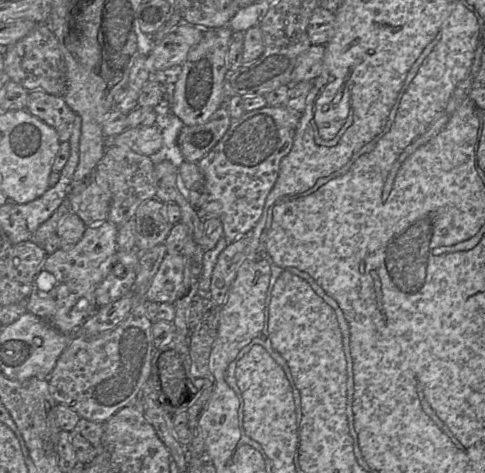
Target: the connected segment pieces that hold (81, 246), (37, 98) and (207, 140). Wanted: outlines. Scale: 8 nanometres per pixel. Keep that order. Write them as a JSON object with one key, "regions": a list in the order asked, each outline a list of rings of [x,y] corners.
{"regions":[[[[106,220],[97,225],[87,226],[81,240],[69,250],[59,248],[47,255],[38,268],[38,272],[51,273],[55,277],[55,284],[49,291],[43,291],[37,287],[34,279],[32,291],[26,301],[27,311],[59,331],[73,336],[98,309],[95,290],[106,277],[111,258],[118,250],[117,236],[118,226]]],[[[43,90],[30,91],[27,108],[31,115],[53,127],[60,142],[67,142],[72,134],[75,112],[62,96],[55,96]]],[[[222,105],[206,122],[185,125],[178,136],[182,157],[188,162],[198,163],[225,135],[231,121],[227,106]]]]}

